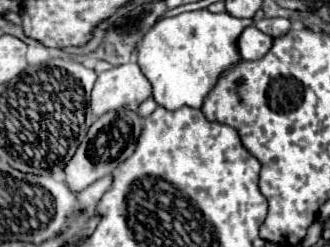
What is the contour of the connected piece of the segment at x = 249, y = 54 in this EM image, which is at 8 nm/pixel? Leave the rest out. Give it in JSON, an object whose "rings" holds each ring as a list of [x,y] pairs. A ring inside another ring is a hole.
{"rings":[[[247,27],[239,37],[239,53],[247,61],[261,59],[273,45],[273,39],[259,31],[257,27]]]}

